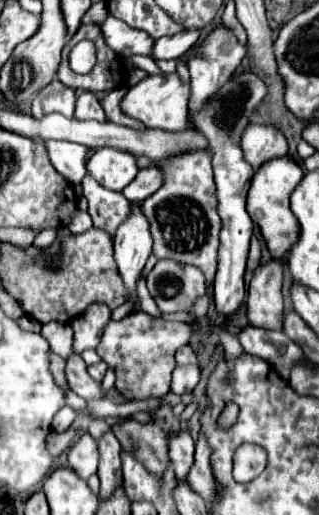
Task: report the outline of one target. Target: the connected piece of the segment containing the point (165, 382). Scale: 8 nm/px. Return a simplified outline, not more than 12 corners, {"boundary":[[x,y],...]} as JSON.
{"boundary":[[143,310],[103,328],[96,349],[127,400],[169,392],[187,324]]}

